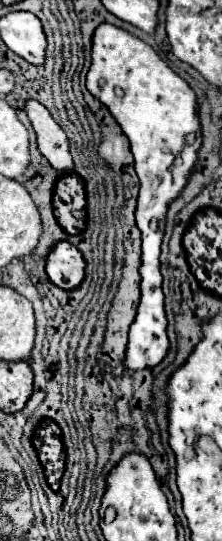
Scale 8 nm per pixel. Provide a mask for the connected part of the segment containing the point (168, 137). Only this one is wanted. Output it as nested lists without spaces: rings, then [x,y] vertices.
[[[102,23],[92,37],[92,67],[86,75],[86,87],[110,109],[130,139],[136,173],[140,177],[136,223],[142,231],[142,297],[136,321],[130,327],[128,353],[124,361],[128,369],[136,371],[158,365],[170,349],[158,257],[168,205],[188,185],[190,173],[198,163],[198,151],[202,147],[198,103],[194,89],[178,73],[174,73],[150,45],[108,23]]]

